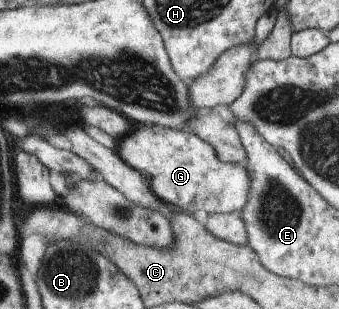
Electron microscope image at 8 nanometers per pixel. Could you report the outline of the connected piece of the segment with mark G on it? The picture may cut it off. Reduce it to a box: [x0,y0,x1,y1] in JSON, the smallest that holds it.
[116,125,250,215]

